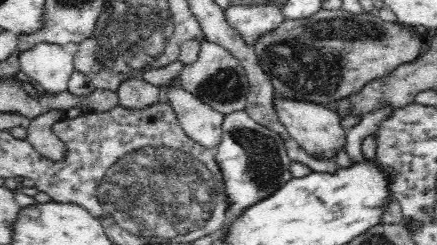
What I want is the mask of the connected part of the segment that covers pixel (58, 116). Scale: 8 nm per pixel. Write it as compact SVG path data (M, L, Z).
M49 110L45 114L38 116L36 120L31 120L28 130L27 141L42 156L50 161L61 161L67 152L67 146L54 135L52 126L66 117L63 110Z

